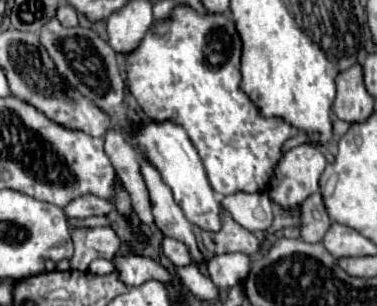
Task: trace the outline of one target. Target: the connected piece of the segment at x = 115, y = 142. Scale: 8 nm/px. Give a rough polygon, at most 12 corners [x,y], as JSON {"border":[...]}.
{"border":[[116,129],[104,151],[128,189],[138,219],[152,225],[148,189],[138,153]]}

